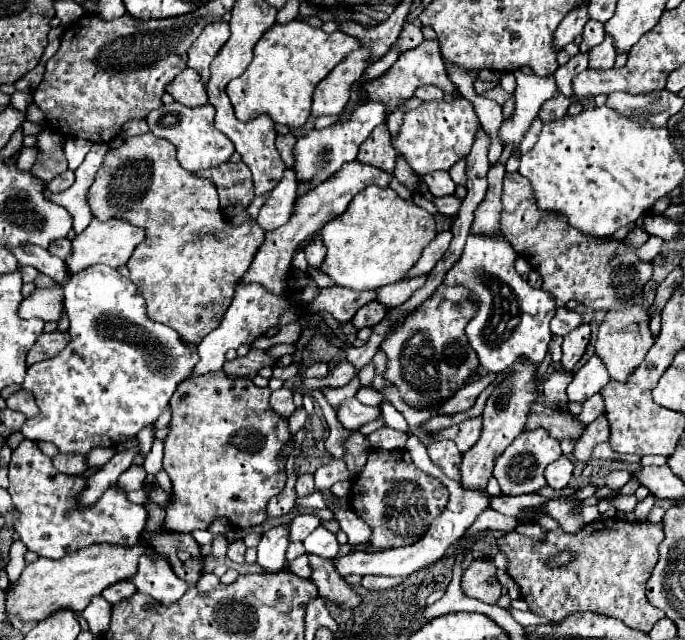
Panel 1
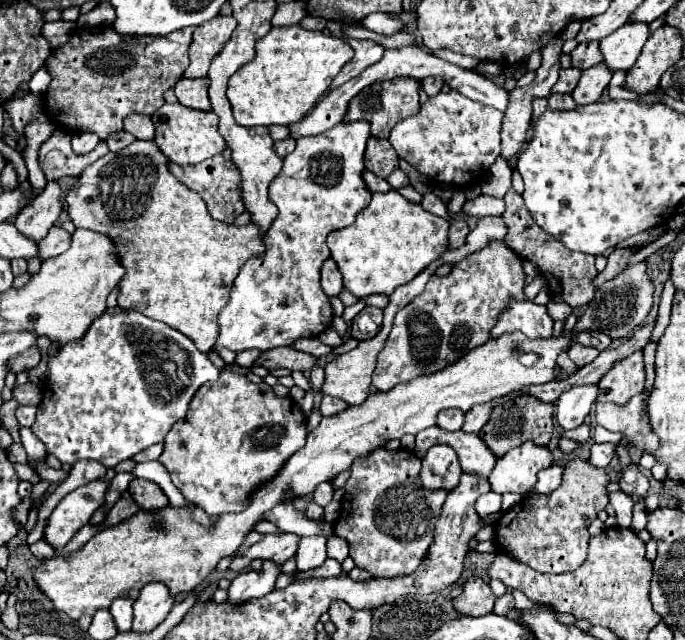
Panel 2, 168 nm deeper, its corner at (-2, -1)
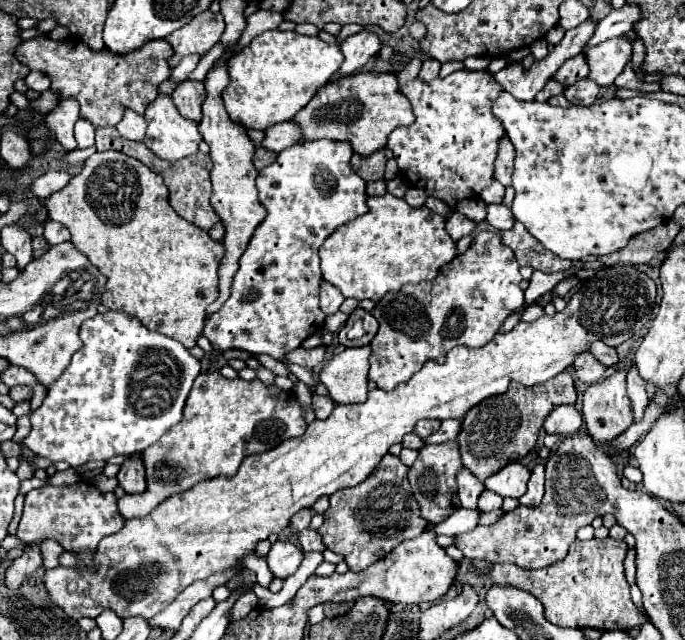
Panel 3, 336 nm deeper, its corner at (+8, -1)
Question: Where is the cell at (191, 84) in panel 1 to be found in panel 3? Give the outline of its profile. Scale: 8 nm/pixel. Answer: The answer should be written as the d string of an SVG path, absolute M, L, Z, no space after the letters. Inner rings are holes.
M183 81L175 91L173 91L173 103L177 109L183 113L183 117L199 123L203 113L201 105L205 101L205 87L201 81Z

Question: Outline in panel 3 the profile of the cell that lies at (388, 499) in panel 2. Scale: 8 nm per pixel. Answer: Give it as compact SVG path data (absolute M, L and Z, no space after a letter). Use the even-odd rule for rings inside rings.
M387 453L375 471L359 485L341 489L329 497L329 509L323 513L323 525L317 529L329 551L341 553L351 571L359 573L377 559L385 557L401 541L421 535L427 521L419 515L417 501L407 485L407 471L399 457Z

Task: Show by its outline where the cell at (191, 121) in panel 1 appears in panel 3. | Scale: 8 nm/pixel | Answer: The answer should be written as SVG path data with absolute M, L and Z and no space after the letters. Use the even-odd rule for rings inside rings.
M157 95L157 99L147 107L145 119L149 127L143 143L159 159L177 161L197 151L201 143L197 123L181 117L171 95Z

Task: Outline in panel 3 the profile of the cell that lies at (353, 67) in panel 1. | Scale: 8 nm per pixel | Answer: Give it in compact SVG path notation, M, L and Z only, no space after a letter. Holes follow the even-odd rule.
M361 31L357 35L347 37L341 43L341 51L345 55L345 61L341 65L341 75L351 75L357 71L363 71L365 65L371 61L373 55L377 55L381 49L381 41L371 31Z

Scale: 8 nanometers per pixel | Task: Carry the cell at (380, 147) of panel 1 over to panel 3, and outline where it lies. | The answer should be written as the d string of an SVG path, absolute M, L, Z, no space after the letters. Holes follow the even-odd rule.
M375 151L369 157L361 157L361 155L351 157L351 167L363 181L383 181L385 163L387 157L383 151Z

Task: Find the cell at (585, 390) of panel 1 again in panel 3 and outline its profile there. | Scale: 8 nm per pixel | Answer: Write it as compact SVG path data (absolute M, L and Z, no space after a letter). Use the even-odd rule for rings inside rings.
M561 405L545 419L543 429L547 435L571 435L579 431L581 423L583 419L573 405Z

